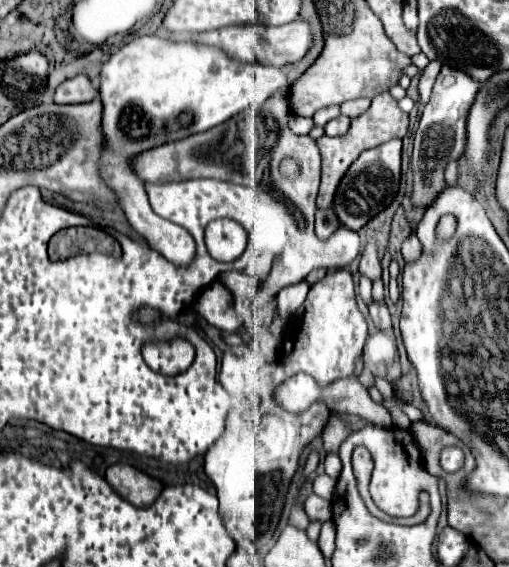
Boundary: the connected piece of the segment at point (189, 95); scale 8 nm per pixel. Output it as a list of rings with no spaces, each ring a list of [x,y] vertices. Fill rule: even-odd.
[[[141,36],[117,50],[101,70],[103,136],[105,154],[101,154],[101,174],[117,192],[119,204],[135,232],[161,256],[177,266],[189,266],[195,252],[193,236],[159,218],[147,200],[145,186],[129,172],[129,156],[149,150],[157,144],[175,142],[197,132],[205,132],[247,108],[259,110],[263,102],[281,92],[291,106],[291,82],[285,68],[271,64],[241,64],[225,56],[219,48],[197,42],[175,42],[161,36]]]

